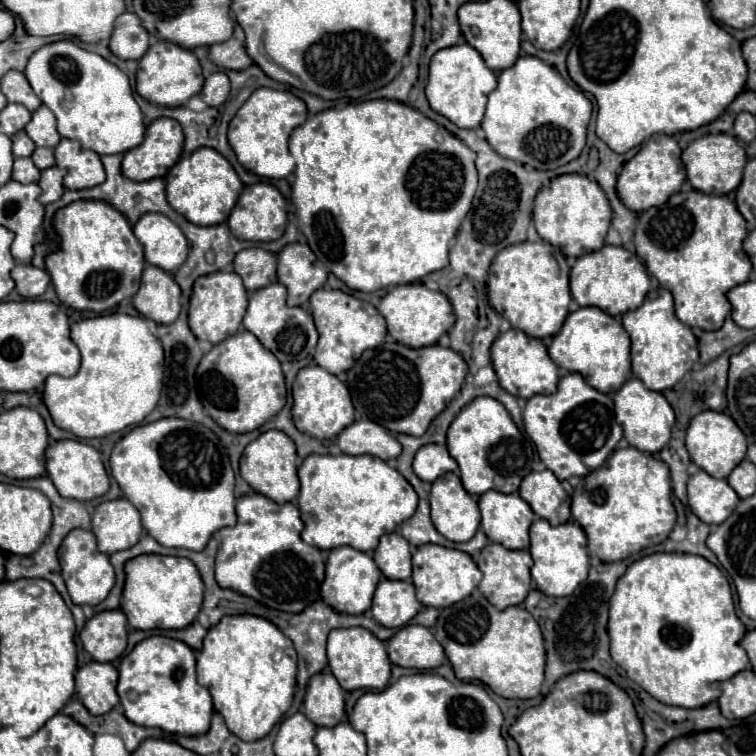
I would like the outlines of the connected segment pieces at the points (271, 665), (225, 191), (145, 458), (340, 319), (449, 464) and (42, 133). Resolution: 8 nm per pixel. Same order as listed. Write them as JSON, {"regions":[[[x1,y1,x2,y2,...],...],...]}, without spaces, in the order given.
{"regions":[[[225,615,207,631,203,649,197,653,197,681,209,689,213,707,223,715,229,731,233,731,233,735,243,741,257,741,265,737,287,713,293,701,296,675,297,655,291,639,285,637,273,623,257,615]],[[201,147,191,155,181,157,169,169,169,175,165,175,165,187,167,187,167,199,177,213,185,215,185,219,189,219,191,223,213,225,227,221,243,189,243,183,237,177,231,163,221,153,213,151,211,147]],[[165,417,147,425,139,425,119,439,119,443,113,447,109,463,111,473,119,483,123,495,141,513,141,523,145,531,163,547,201,551,217,529,231,527,237,521,233,495,235,475,229,457,217,435,201,423,179,417]],[[321,287,311,295,311,313,319,331,319,343,315,351,315,363,327,369,333,375,345,373,351,369,351,365,361,357,365,349,373,349,385,339,385,319,379,315,379,311,369,305,359,301,353,295,347,295,337,289,327,289]],[[425,445,413,459,413,471,421,481,433,483,445,471,457,471,457,461,449,455,445,445]],[[45,105,33,111,33,117,25,125,25,131,39,147,55,147,61,141,61,135,57,133,55,127,55,115]]]}

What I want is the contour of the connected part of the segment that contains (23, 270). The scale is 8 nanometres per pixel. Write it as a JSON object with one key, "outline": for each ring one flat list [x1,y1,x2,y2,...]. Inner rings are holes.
{"outline":[[19,263,13,267,11,277,17,285,17,293,25,299,35,299,45,293,51,277,45,269,37,269,29,263]]}

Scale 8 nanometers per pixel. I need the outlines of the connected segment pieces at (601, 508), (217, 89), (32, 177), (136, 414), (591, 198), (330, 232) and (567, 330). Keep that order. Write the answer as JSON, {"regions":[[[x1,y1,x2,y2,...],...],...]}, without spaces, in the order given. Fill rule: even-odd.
{"regions":[[[635,447,617,449,613,455,595,471,591,471,581,485,575,487,571,497,572,519,579,523,587,533,587,547,591,557,599,557,605,563,627,559,633,553,639,553,645,547,657,545,665,541,675,525,675,509,671,503,671,483,669,483,669,467,655,459,653,455,641,453]],[[211,73,205,79,205,85,199,93,199,97,211,107,221,105,227,99,227,95,229,95,229,77,225,73]],[[17,157,13,163,13,179,19,183,35,183,39,179,39,169,29,157]],[[125,313,97,315,87,317,71,325,71,341,81,351,81,367,73,377,49,375,43,389,43,403,49,409,55,425,59,429,71,431,81,439,105,437,125,427,133,427,141,423,157,405,161,385,163,385,163,347,159,339,149,331,147,321,143,317,133,317]],[[559,175,535,197,533,223,539,237,561,249,567,257,581,257,605,245,605,235,611,223,611,205,603,189,587,175]],[[373,99,363,103,349,103,343,109,325,109,317,115,309,115,303,125,295,127,293,133,289,133,289,153,290,151,295,157,295,179,291,185,291,199,295,205,299,231,307,237,309,247,317,255,317,259,321,259,321,263,325,263,325,267,333,271,349,289,377,291,389,285,405,285,449,265,447,261,449,243,455,237,461,221,469,213,477,189,477,169,475,169,477,155,461,139,451,135,445,127,439,127,435,121,421,115,421,111,405,103,391,99]],[[583,307,567,315,561,331,549,347,551,359,569,373,579,373,597,391,617,393,631,371,631,339,623,325,599,307]]]}

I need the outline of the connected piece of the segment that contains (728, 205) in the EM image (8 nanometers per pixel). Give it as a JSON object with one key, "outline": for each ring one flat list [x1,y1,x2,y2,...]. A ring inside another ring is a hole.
{"outline":[[691,189,687,193,683,191,675,193,669,197,667,203,643,211,635,227,633,243,647,271,665,289,671,291,673,301,675,301,675,315,689,327,701,327,705,331,713,331,723,325,723,319,731,311,725,293,731,287,741,285,749,279,751,261,741,247,745,235,747,235,745,219,737,211,737,205,731,199,721,197,721,195,707,195,707,193]]}

